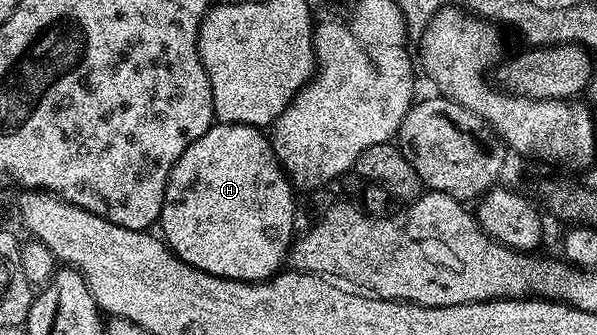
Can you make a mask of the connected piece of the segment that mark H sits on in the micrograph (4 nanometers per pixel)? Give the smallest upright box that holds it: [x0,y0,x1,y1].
[158,122,296,282]

